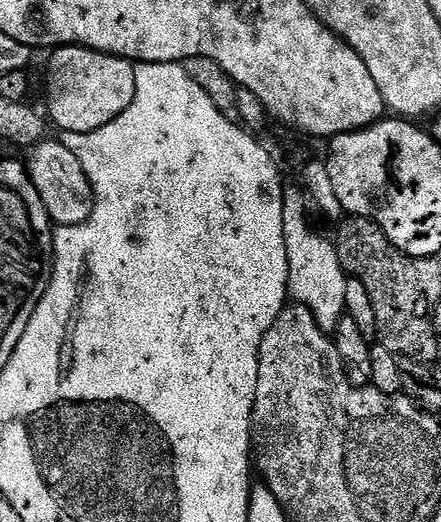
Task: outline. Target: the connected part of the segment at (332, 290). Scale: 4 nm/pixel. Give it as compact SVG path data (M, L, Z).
M290 182L283 185L284 242L288 252L289 284L287 293L297 304L306 306L316 316L317 324L326 333L333 333L345 315L345 294L348 276L339 262L337 247L324 240L310 226L305 191Z

